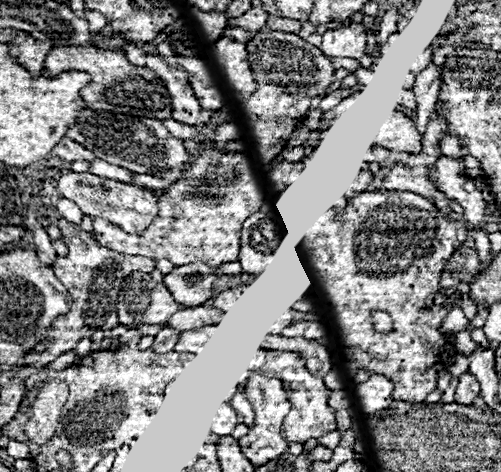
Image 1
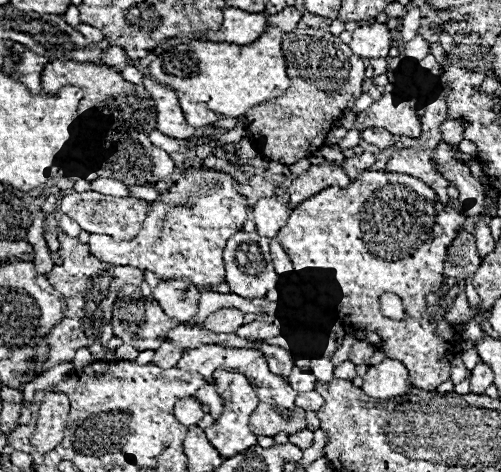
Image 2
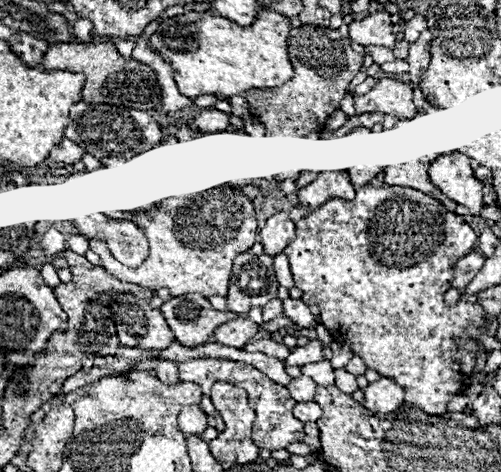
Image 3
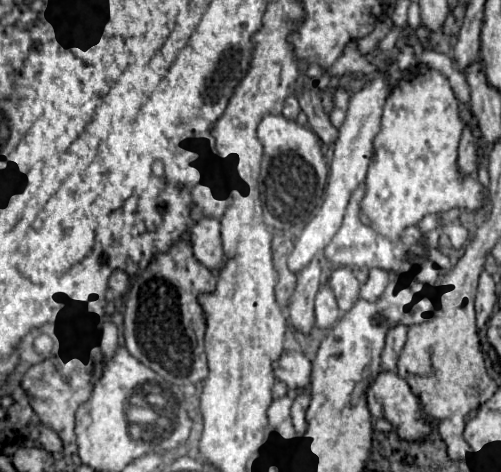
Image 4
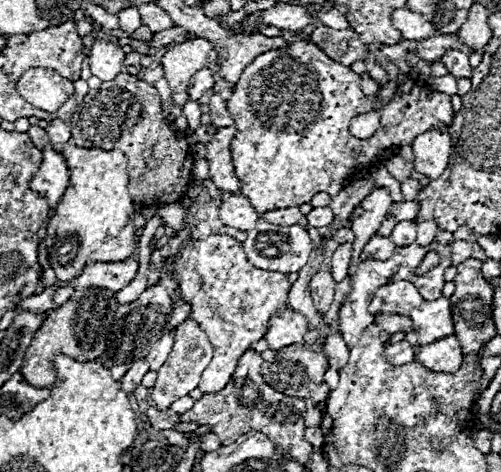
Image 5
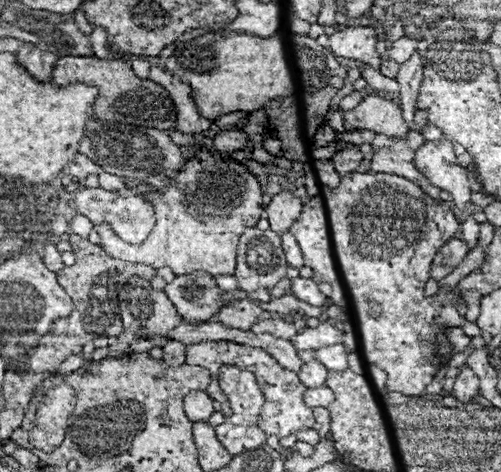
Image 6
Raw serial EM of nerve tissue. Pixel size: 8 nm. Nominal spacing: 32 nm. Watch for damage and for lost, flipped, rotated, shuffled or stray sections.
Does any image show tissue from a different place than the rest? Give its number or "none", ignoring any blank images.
4

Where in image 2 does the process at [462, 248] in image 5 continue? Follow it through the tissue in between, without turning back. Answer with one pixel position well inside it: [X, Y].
[304, 440]

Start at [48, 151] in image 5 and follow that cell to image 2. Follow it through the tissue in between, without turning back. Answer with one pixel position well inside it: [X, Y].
[239, 28]

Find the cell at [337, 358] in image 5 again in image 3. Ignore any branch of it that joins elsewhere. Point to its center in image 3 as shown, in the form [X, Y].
[167, 372]

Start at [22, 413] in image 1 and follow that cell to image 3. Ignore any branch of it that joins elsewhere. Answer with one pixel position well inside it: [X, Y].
[125, 444]

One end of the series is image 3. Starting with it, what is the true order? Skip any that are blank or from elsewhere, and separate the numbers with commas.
3, 6, 1, 2, 5

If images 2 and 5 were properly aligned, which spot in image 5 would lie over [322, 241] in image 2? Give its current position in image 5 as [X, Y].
[278, 170]

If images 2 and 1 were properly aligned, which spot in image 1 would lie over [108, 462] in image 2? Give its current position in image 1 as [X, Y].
[100, 449]

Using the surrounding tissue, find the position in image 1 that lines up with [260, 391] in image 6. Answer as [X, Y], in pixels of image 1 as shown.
[285, 399]

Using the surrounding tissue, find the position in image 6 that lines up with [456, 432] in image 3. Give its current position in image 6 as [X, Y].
[434, 412]

